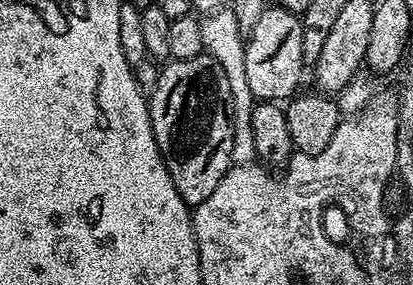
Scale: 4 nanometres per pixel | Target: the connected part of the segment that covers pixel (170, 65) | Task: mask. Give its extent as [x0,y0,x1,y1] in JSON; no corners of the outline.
[149,54,237,206]

